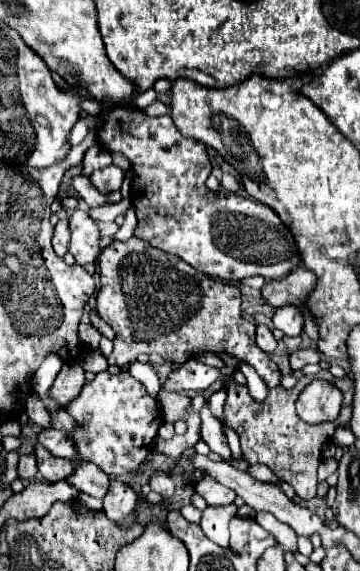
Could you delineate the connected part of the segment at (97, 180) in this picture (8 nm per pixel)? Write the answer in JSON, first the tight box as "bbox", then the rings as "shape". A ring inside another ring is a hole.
{"bbox":[90,164,124,194],"shape":[[[114,164],[90,174],[90,182],[100,194],[116,192],[122,186],[122,180],[124,180],[124,172]]]}

